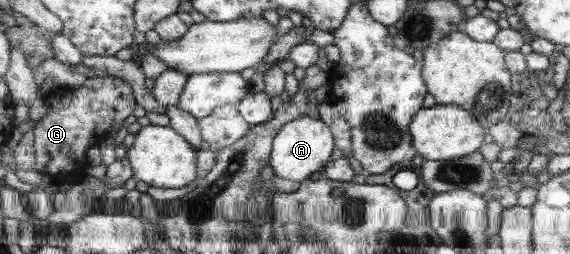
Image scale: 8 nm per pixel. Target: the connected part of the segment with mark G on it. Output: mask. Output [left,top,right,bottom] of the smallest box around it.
[34,76,137,184]

